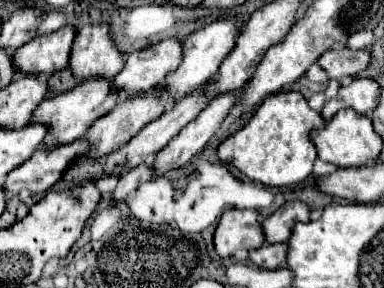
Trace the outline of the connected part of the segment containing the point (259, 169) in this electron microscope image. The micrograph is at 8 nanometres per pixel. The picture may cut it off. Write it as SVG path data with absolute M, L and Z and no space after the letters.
M278 92L258 106L256 114L242 130L220 144L218 156L222 162L236 166L250 180L266 186L298 184L312 174L316 162L316 146L310 140L310 130L324 126L326 122L320 112L314 112L300 92Z

